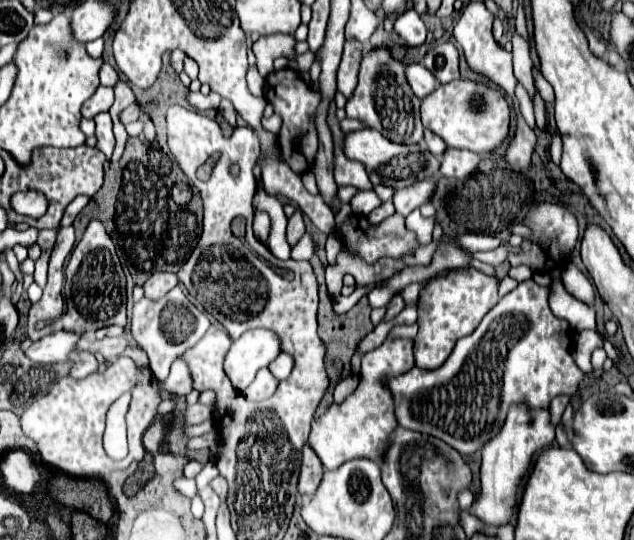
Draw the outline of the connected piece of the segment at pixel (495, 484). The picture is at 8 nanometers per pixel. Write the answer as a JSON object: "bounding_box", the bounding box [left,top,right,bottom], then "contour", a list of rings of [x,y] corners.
{"bounding_box":[470,402,554,524],"contour":[[[524,402],[510,406],[498,438],[492,438],[486,442],[486,446],[482,446],[482,494],[472,504],[470,512],[476,514],[484,524],[508,524],[518,502],[520,484],[532,466],[532,454],[536,454],[540,448],[548,448],[552,442],[554,424],[550,422],[550,410],[530,410]]]}

